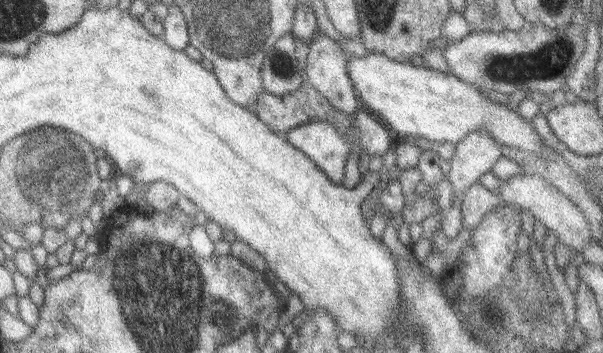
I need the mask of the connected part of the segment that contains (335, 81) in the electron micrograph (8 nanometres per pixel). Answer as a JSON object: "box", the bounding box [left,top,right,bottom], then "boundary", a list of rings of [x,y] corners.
{"box":[303,31,360,116],"boundary":[[[317,31],[313,34],[309,42],[306,55],[305,68],[303,70],[303,79],[312,86],[324,99],[327,99],[335,110],[351,116],[356,110],[360,109],[359,102],[354,95],[351,79],[348,77],[345,68],[345,54],[341,51],[338,44],[327,36]]]}

